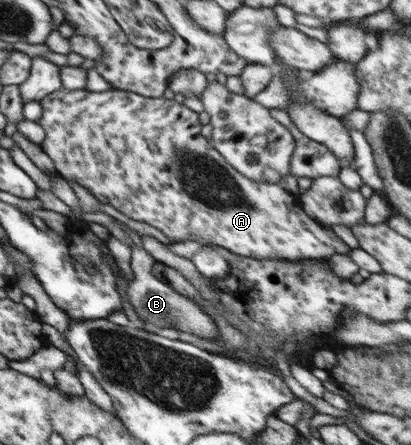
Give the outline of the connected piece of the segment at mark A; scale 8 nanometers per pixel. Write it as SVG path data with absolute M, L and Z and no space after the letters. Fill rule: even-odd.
M58 89L45 96L39 103L42 106L42 115L36 122L43 131L43 139L40 147L45 156L52 160L55 170L58 174L78 184L84 186L98 199L101 204L110 204L114 206L118 212L122 212L124 216L138 220L138 222L146 222L154 228L161 230L166 236L183 242L186 240L206 240L209 244L222 246L234 254L242 257L250 257L255 259L286 259L288 261L298 261L304 258L324 258L333 254L348 255L350 248L339 236L335 234L332 227L323 226L319 222L310 218L304 209L298 197L293 196L286 191L280 184L269 182L256 182L251 178L244 176L238 172L230 163L220 155L220 152L211 145L211 142L201 134L202 124L199 119L199 113L189 109L187 106L175 101L174 99L148 98L141 94L128 92L126 90L112 89L104 92L89 91L84 89L70 90Z

